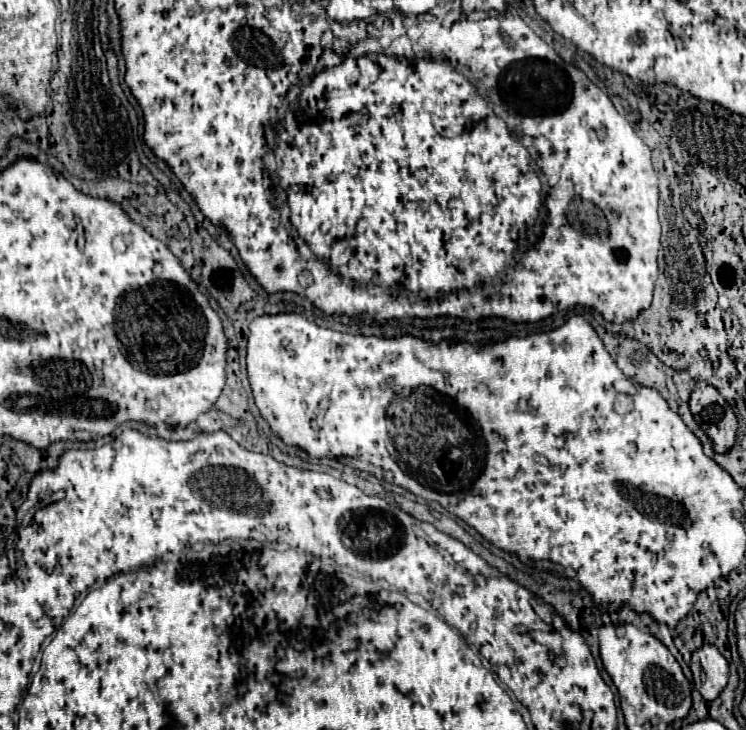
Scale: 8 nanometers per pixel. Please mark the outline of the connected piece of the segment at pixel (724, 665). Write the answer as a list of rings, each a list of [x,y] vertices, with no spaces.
[[[703,645],[691,659],[693,683],[705,701],[713,701],[721,695],[729,681],[729,663],[713,645]]]

